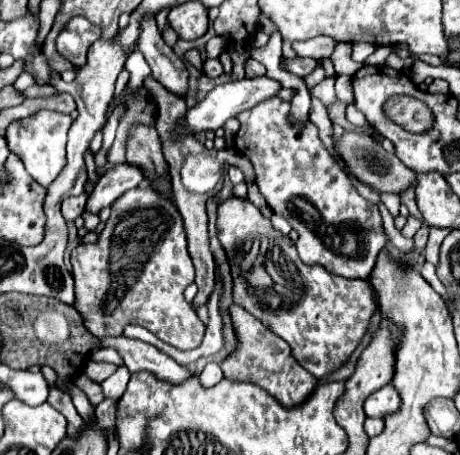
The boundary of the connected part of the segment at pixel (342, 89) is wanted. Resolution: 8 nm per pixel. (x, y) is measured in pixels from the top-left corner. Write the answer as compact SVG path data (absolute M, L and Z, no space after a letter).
M338 75L336 77L336 97L344 103L350 103L352 101L352 81L348 75Z

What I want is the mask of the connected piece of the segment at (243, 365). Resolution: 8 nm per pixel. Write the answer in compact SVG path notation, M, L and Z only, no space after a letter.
M230 305L228 311L234 325L238 347L224 361L220 361L224 375L238 381L256 383L286 409L300 407L316 389L318 379L296 363L296 359L290 355L286 341L280 341L280 337L276 337L270 329L260 325L260 321L254 321L254 317L248 311L240 309L240 305Z

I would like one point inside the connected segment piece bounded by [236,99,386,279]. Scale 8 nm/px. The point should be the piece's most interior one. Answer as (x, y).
(300, 181)

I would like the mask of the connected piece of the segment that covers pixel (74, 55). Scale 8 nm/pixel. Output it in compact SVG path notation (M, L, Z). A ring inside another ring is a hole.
M74 17L74 21L68 21L68 29L60 33L56 47L74 67L84 67L90 45L100 37L102 37L100 27L92 25L88 19Z

